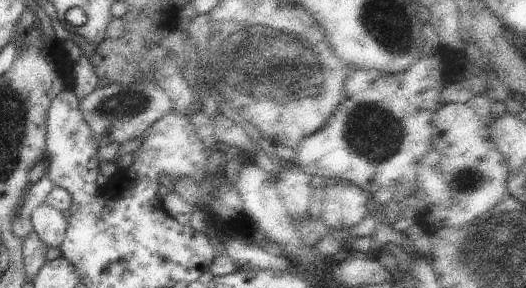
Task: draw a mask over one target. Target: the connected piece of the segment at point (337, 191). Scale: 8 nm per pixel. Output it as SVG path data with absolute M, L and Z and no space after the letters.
M345 182L344 185L330 183L323 190L323 195L325 201L323 201L321 217L329 227L347 231L371 212L365 191L351 183Z

